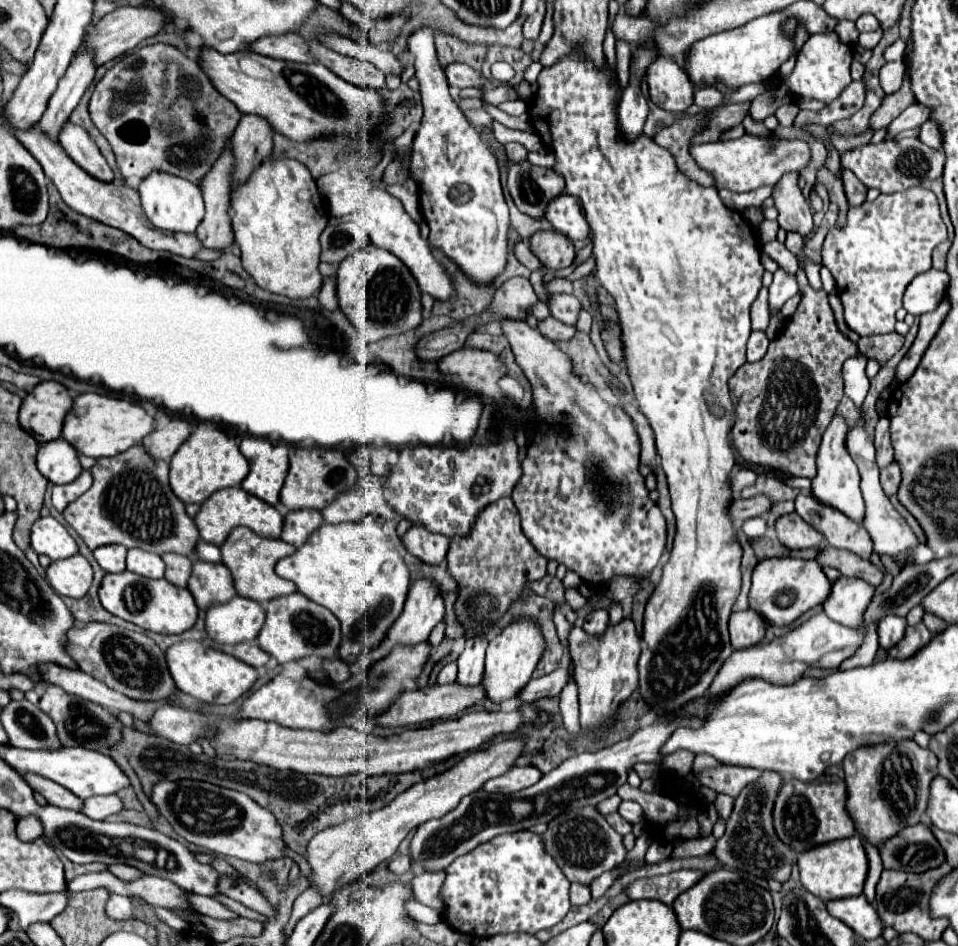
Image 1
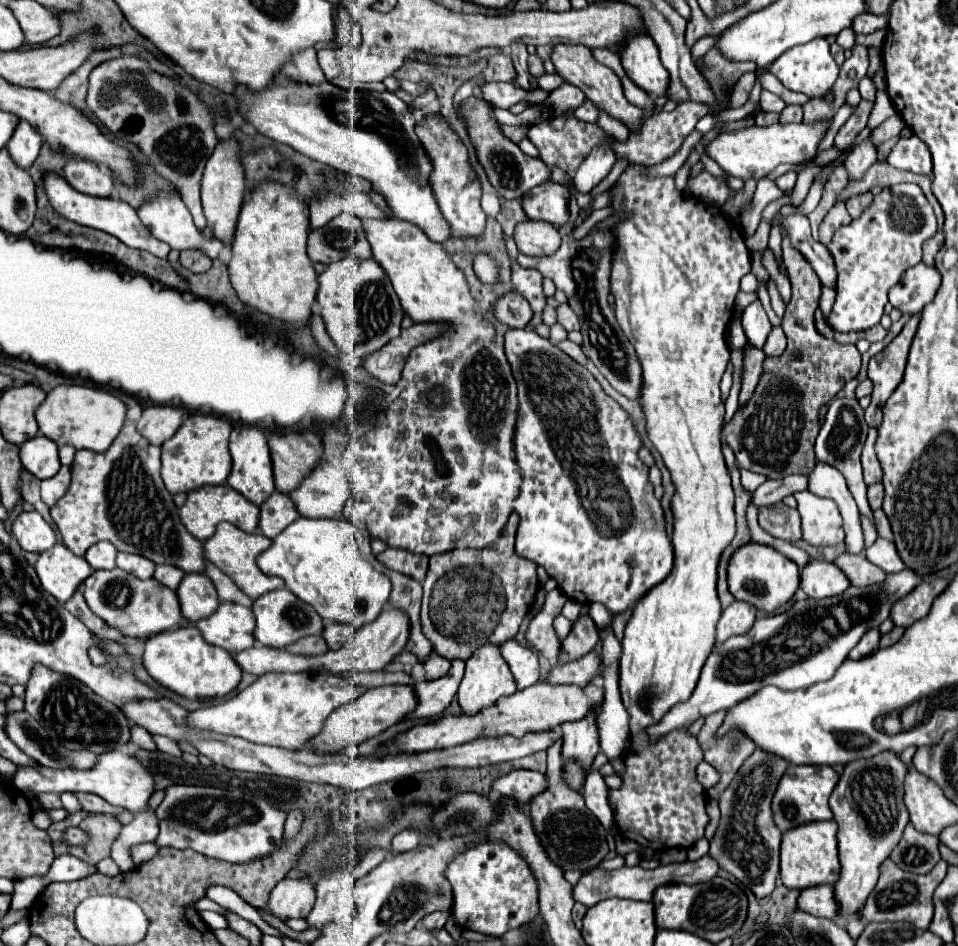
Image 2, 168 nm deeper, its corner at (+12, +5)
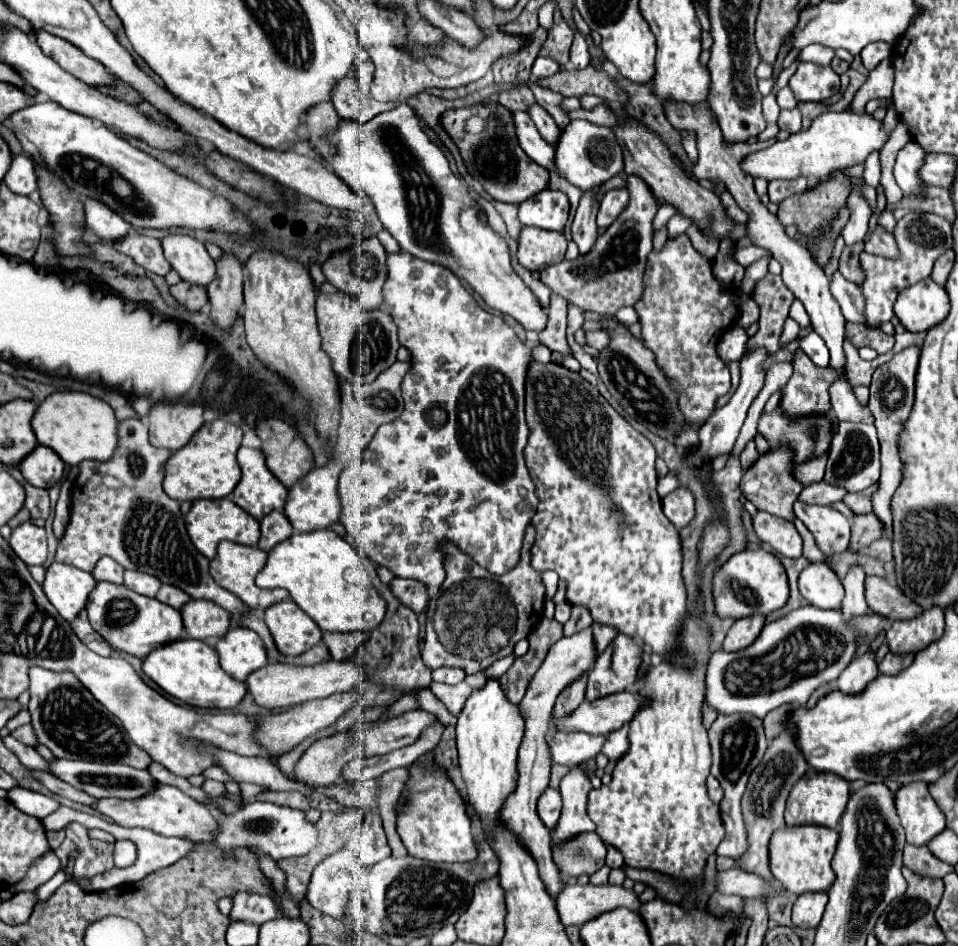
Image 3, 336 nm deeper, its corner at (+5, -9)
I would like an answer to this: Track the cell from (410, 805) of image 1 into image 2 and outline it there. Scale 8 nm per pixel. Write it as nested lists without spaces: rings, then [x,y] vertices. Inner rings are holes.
[[[281,880],[267,904],[267,912],[281,922],[289,918],[305,918],[315,904],[315,884],[311,880]]]

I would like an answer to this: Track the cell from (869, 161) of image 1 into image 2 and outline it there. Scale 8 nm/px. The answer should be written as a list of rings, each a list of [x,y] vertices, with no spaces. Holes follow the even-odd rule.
[[[915,134],[909,138],[899,138],[897,146],[889,154],[889,164],[899,170],[909,170],[915,174],[931,174],[931,152],[923,140]]]

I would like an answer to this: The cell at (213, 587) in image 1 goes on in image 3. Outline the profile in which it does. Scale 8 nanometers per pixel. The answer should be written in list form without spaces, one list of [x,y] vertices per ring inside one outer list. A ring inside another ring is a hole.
[[[192,598],[182,606],[184,630],[190,638],[222,638],[230,628],[230,614],[216,602]]]

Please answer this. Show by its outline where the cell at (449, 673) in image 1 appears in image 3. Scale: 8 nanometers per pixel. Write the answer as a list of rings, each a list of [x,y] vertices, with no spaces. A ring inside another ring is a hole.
[[[438,668],[432,672],[432,680],[444,684],[460,684],[464,678],[466,674],[460,668]]]

